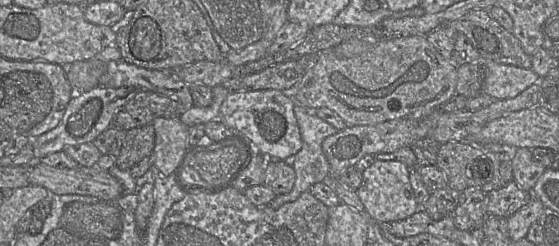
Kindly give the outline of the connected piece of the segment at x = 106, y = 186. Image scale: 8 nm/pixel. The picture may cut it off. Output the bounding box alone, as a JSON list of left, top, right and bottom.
[29,162,122,200]

